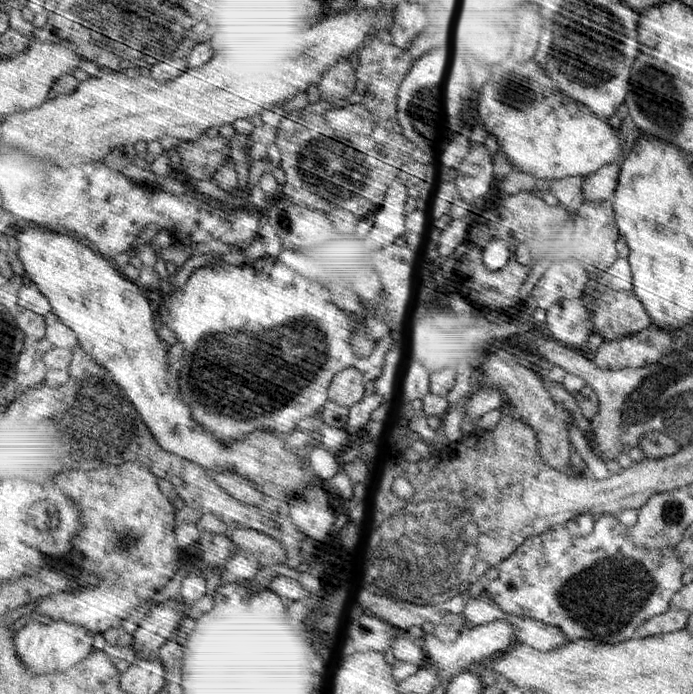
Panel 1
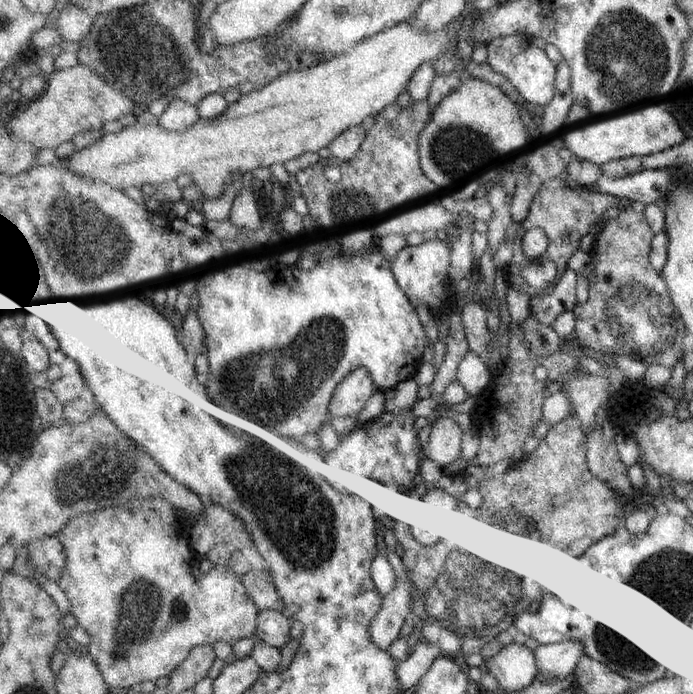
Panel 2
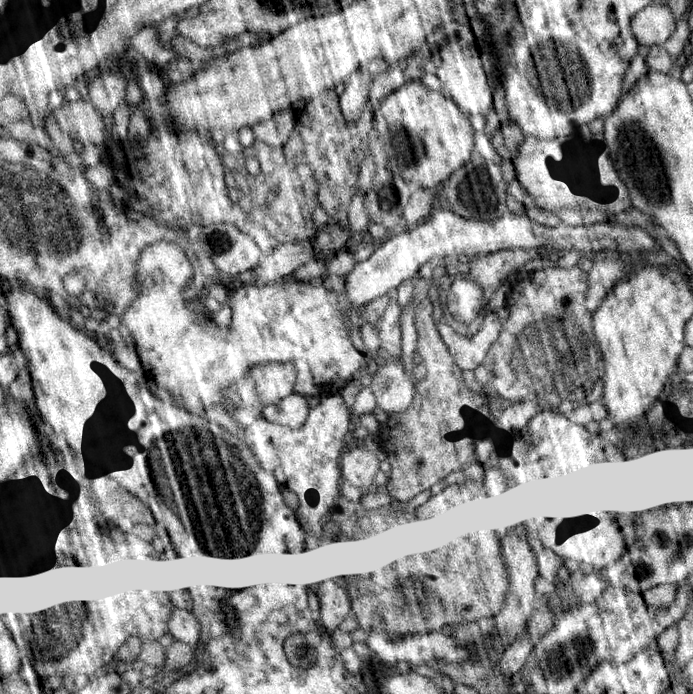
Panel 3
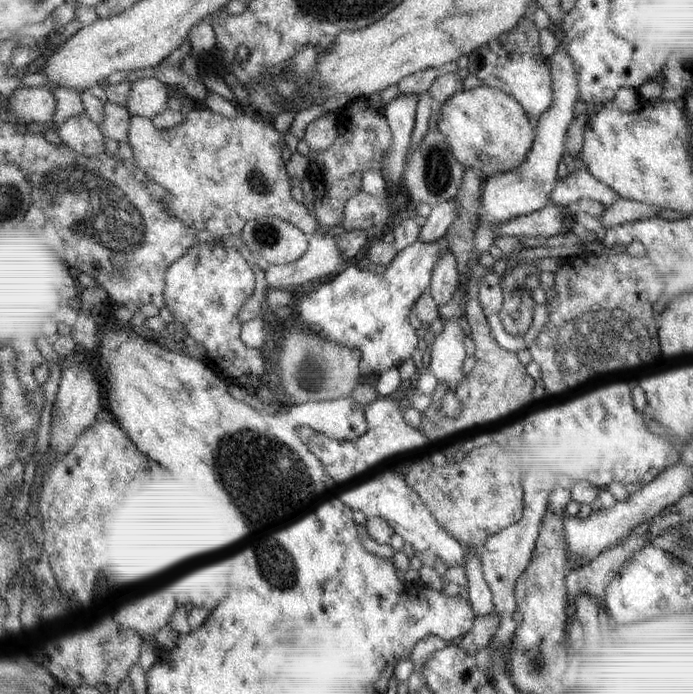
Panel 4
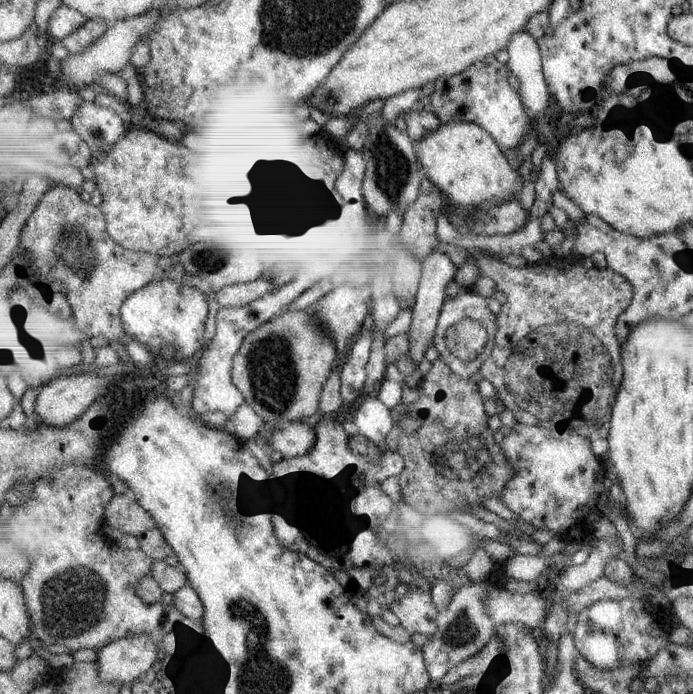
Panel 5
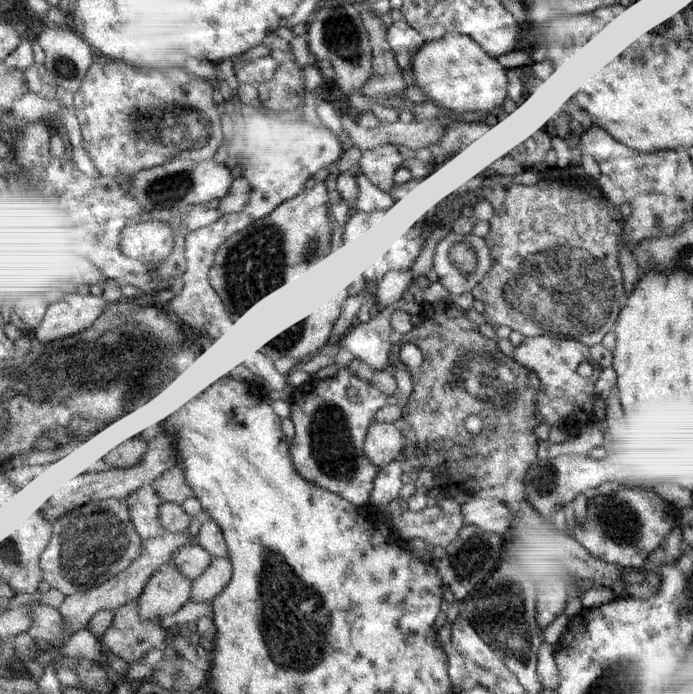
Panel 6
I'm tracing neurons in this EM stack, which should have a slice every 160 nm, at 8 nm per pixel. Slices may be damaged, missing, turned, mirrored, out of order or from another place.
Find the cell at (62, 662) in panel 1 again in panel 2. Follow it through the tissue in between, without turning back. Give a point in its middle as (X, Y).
(81, 682)

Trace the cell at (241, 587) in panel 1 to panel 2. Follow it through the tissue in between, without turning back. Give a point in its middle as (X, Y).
(237, 678)

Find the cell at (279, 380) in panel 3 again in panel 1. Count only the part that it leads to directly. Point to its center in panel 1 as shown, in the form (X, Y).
(348, 389)

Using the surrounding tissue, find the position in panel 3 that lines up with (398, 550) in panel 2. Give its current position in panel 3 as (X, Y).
(318, 538)

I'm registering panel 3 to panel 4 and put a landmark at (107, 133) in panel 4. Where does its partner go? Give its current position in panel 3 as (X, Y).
(61, 137)

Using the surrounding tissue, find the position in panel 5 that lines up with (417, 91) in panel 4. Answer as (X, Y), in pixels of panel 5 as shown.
(378, 116)

